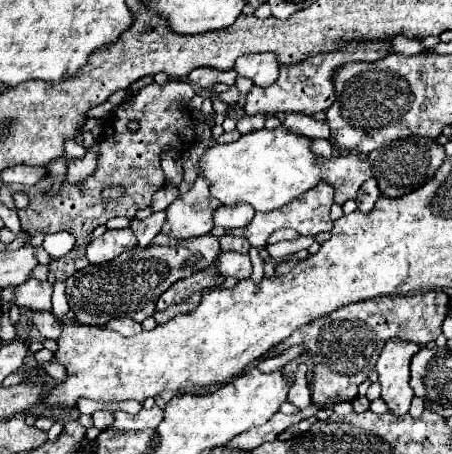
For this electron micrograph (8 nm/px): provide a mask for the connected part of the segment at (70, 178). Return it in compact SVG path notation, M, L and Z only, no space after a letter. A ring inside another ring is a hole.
M87 152L85 158L81 158L81 160L69 160L65 182L79 184L87 176L91 176L91 172L95 172L95 168L97 168L97 156L91 154L91 152Z

